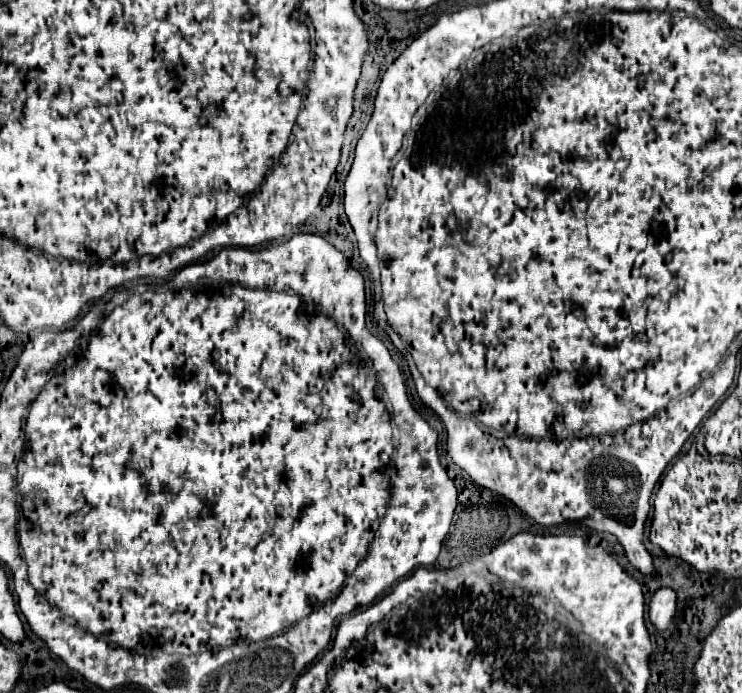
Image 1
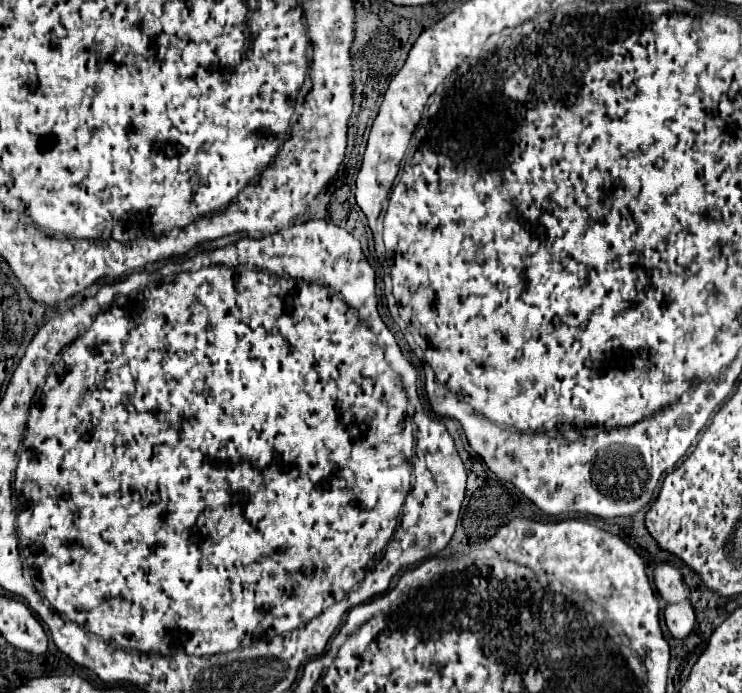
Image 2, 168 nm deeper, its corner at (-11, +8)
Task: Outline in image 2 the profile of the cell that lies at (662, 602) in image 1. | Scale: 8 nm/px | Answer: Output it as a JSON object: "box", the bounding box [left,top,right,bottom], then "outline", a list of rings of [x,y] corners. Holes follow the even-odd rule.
{"box":[664,601,696,641],"outline":[[[684,601],[684,603],[676,603],[676,605],[668,605],[664,611],[664,617],[666,617],[666,625],[668,625],[668,631],[672,633],[672,637],[678,641],[686,641],[694,627],[694,621],[696,621],[690,603]]]}

